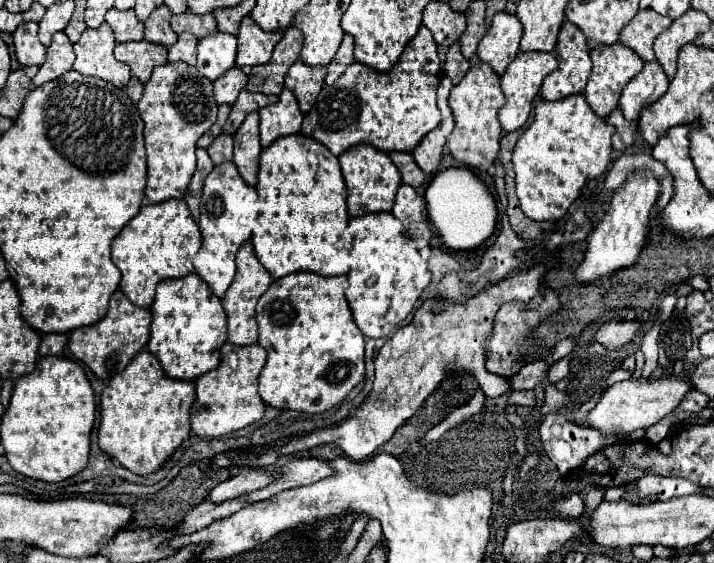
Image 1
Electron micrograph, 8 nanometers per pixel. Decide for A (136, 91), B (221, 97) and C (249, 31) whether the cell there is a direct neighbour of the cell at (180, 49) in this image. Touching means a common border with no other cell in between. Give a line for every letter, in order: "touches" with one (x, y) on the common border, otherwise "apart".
A: apart
B: apart
C: apart

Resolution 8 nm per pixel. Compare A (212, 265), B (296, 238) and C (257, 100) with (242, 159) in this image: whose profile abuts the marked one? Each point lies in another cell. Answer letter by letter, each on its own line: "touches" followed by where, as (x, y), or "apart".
A: touches (240, 175)
B: touches (258, 168)
C: touches (243, 121)

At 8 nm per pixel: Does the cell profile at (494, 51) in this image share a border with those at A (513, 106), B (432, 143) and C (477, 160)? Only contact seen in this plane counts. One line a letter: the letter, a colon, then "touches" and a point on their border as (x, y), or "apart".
A: touches (509, 64)
B: apart
C: touches (491, 68)

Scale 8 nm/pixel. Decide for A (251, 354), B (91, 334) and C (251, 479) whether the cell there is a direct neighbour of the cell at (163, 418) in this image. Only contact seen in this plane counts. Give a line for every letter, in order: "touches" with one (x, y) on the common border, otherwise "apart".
A: touches (191, 406)
B: touches (126, 365)
C: apart

